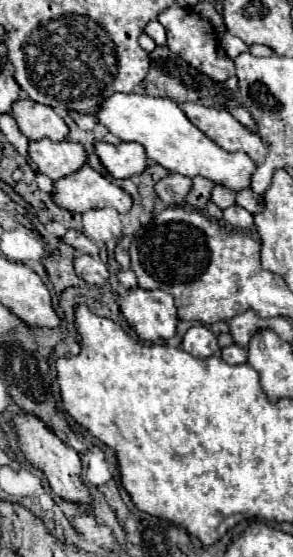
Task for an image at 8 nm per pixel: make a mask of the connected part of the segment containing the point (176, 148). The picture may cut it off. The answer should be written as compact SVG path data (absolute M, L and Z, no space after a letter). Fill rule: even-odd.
M114 93L106 101L102 101L102 109L96 113L96 117L122 141L136 141L144 145L148 159L156 161L170 173L180 173L190 179L200 175L236 193L248 189L252 183L252 175L256 171L254 161L244 151L224 151L198 127L194 127L184 111L170 99L150 97L142 93Z

